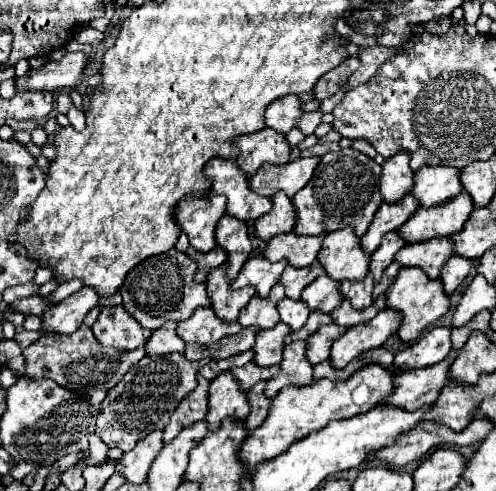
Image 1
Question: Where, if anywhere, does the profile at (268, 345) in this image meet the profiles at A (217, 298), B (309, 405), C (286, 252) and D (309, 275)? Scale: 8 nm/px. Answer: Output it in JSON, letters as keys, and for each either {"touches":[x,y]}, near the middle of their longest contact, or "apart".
{"A":"apart","B":"apart","C":"apart","D":"apart"}

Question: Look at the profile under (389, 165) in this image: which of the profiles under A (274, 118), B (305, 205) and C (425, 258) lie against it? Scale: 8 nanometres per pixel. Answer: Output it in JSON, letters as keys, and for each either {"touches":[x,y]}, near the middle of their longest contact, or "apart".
{"A":"apart","B":{"touches":[379,184]},"C":"apart"}

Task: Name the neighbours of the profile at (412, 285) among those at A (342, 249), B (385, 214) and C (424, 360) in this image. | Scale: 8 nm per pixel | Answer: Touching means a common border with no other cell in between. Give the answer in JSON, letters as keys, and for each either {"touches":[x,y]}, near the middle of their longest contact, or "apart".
{"A":"apart","B":"apart","C":{"touches":[420,334]}}

